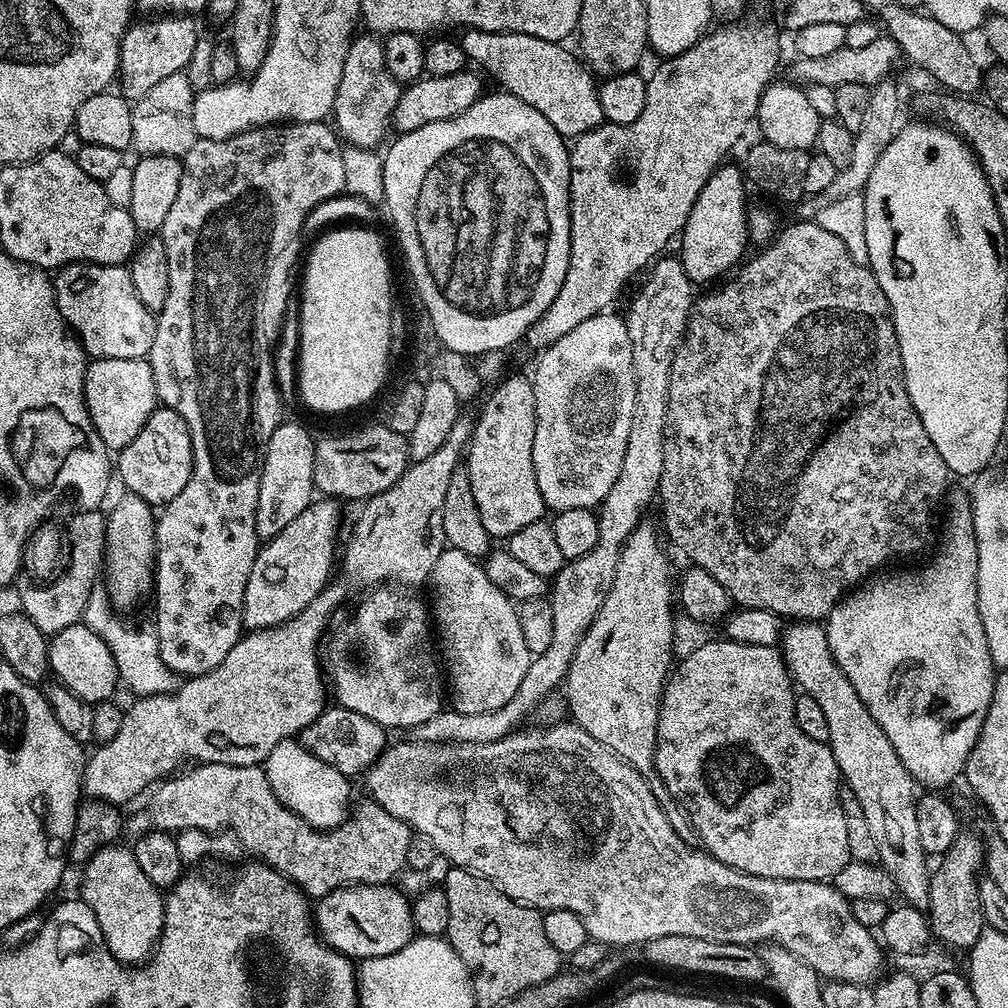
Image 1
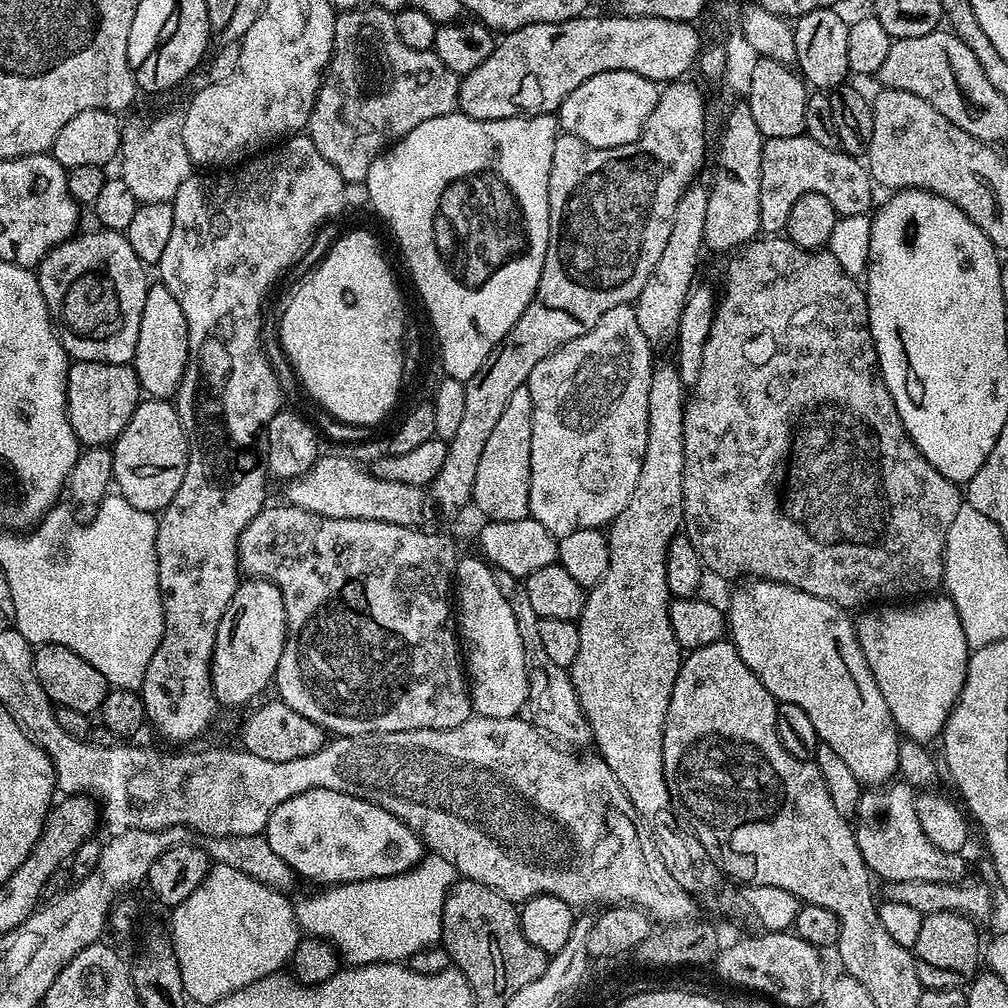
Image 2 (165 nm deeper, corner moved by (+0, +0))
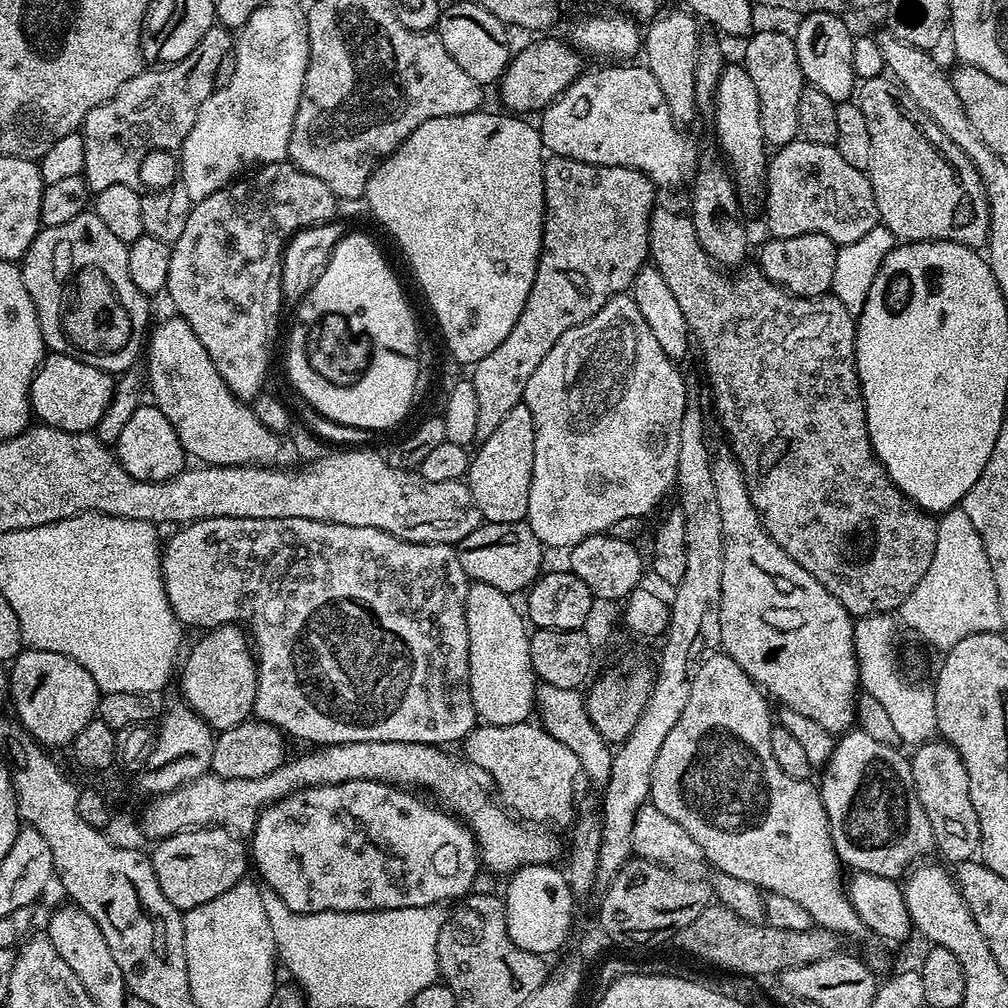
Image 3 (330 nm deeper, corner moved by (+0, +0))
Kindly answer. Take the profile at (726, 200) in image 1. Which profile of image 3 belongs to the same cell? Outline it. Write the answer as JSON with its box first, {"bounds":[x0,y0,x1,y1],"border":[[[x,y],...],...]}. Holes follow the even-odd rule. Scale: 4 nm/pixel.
{"bounds":[714,63,770,189],"border":[[[725,63],[721,77],[718,78],[714,115],[716,114],[716,136],[720,139],[719,151],[725,152],[727,163],[734,173],[734,180],[741,189],[752,188],[766,176],[766,165],[770,159],[766,151],[760,107],[758,106],[758,90],[754,90],[754,82],[744,68],[743,63]]]}

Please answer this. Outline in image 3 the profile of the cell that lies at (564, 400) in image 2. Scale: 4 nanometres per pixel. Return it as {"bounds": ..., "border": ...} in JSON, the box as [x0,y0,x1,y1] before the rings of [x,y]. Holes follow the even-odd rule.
{"bounds":[522,294,690,550],"border":[[[628,294],[611,296],[606,306],[598,310],[598,314],[566,330],[566,334],[562,334],[562,338],[554,342],[550,354],[546,354],[542,362],[538,362],[538,370],[534,370],[534,374],[530,374],[530,382],[526,382],[522,401],[534,418],[534,470],[530,482],[530,506],[526,523],[530,526],[530,530],[534,530],[534,534],[540,539],[545,549],[570,550],[578,542],[582,542],[582,538],[599,536],[615,529],[612,527],[622,523],[623,520],[632,520],[635,516],[646,515],[659,502],[660,496],[666,495],[667,492],[669,495],[673,491],[678,474],[678,444],[682,418],[685,408],[690,403],[688,392],[684,389],[684,376],[676,368],[679,367],[668,359],[666,350],[658,346],[650,326],[646,326],[646,318],[642,318],[638,306]]]}

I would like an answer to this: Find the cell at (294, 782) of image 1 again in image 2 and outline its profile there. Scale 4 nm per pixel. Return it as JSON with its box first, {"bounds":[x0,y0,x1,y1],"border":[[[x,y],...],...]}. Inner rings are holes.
{"bounds":[266,788,426,886],"border":[[[325,788],[306,790],[282,802],[270,814],[266,839],[299,879],[320,884],[316,886],[397,876],[415,868],[426,855],[420,835],[380,804]]]}

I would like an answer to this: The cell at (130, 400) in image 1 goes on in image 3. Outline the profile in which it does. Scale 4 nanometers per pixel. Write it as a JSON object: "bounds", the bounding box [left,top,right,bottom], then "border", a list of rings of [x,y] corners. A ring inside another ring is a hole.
{"bounds":[28,352,113,432],"border":[[[52,352],[45,355],[36,377],[32,379],[28,401],[32,403],[35,419],[40,419],[37,421],[41,425],[67,432],[92,432],[98,426],[98,418],[106,414],[106,406],[110,406],[113,387],[113,373],[102,370],[98,366],[90,366],[78,358],[70,358],[61,352]]]}

